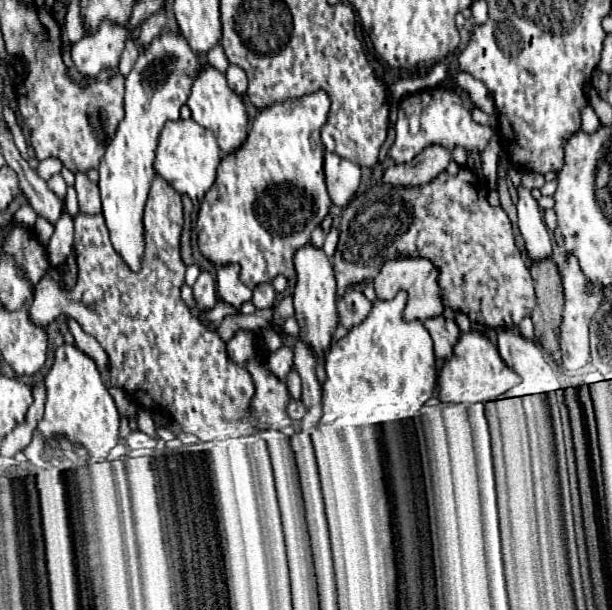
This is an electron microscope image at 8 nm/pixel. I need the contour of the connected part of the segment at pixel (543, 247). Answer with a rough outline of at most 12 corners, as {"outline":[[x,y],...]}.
{"outline":[[518,186],[518,224],[528,254],[550,258],[552,244],[532,192]]}

